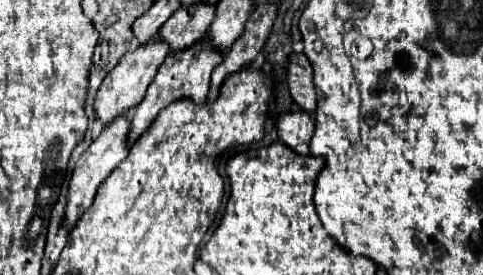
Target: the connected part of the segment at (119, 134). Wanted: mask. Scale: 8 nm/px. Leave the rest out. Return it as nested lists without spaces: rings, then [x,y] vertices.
[[[120,115],[116,117],[116,121],[112,121],[110,125],[106,125],[102,129],[102,133],[92,141],[92,145],[82,153],[82,157],[78,159],[74,171],[72,171],[72,179],[70,179],[70,189],[68,189],[68,207],[66,207],[66,223],[68,229],[74,227],[74,223],[80,219],[80,215],[92,205],[92,199],[96,195],[98,185],[104,181],[104,177],[108,177],[108,173],[120,165],[120,161],[124,161],[130,153],[130,145],[128,145],[128,135],[130,135],[130,121],[128,115]]]

